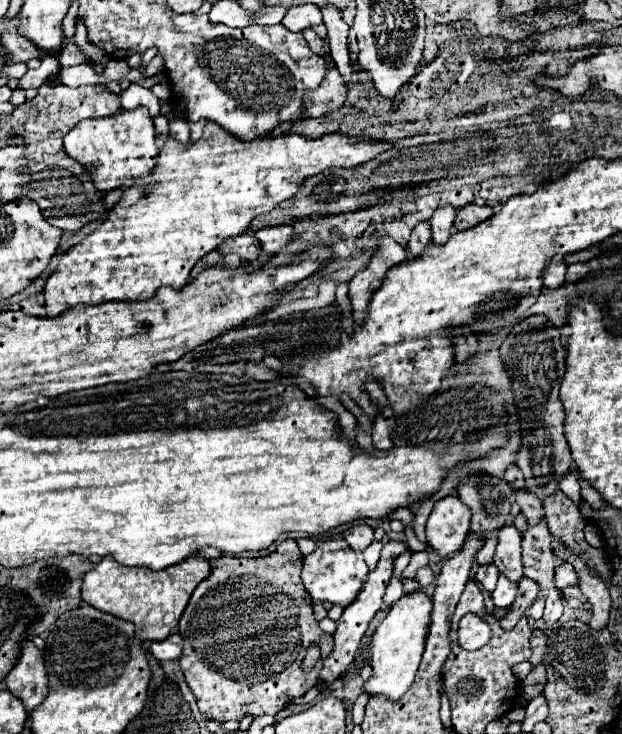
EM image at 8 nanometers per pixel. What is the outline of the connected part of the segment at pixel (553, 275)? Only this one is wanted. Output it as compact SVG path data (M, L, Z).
M555 256L547 268L545 286L547 288L561 288L565 284L565 270L567 270L567 264L565 264L563 256Z

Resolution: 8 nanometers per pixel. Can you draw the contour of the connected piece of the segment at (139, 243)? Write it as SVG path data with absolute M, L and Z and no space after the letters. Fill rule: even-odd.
M207 122L203 136L199 140L189 140L187 144L167 138L161 154L159 166L155 168L157 182L149 194L143 194L143 186L131 186L123 190L121 200L109 212L105 222L89 234L81 244L73 246L61 256L59 266L47 278L43 288L47 316L61 316L71 302L107 302L107 300L149 300L161 286L171 286L181 290L193 266L211 250L215 250L225 238L243 234L251 220L259 214L271 212L283 200L293 198L303 182L311 176L325 172L327 168L355 168L379 156L381 152L393 148L389 142L379 142L375 138L353 138L347 134L323 134L319 138L303 138L299 134L261 134L253 140L239 140L219 124Z

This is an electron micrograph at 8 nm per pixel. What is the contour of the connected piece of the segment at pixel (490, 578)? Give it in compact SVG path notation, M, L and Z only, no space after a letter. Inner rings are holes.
M487 564L487 566L479 566L477 568L477 582L483 586L483 590L487 592L493 592L495 590L495 584L497 584L497 576L499 576L499 570L493 566L493 564Z

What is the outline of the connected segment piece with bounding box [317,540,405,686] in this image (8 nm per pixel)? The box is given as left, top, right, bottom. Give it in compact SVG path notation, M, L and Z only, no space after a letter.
M391 540L389 544L383 546L381 560L379 560L377 568L375 568L375 572L371 572L371 574L367 576L367 580L365 580L365 584L363 584L363 590L359 590L355 602L351 602L351 606L347 606L347 608L343 610L343 616L341 616L339 622L337 622L337 632L333 634L333 636L335 636L335 646L333 646L333 652L329 654L329 658L323 662L323 668L321 668L321 672L319 672L317 684L327 684L327 686L329 686L329 684L331 684L333 680L337 680L337 678L349 668L349 664L355 660L355 652L357 652L357 648L359 648L359 644L361 644L363 634L367 632L369 622L371 622L373 616L381 610L381 598L383 598L383 594L385 594L385 588L387 588L391 576L393 576L393 560L395 560L401 552L405 552L405 544L401 544L401 542Z

